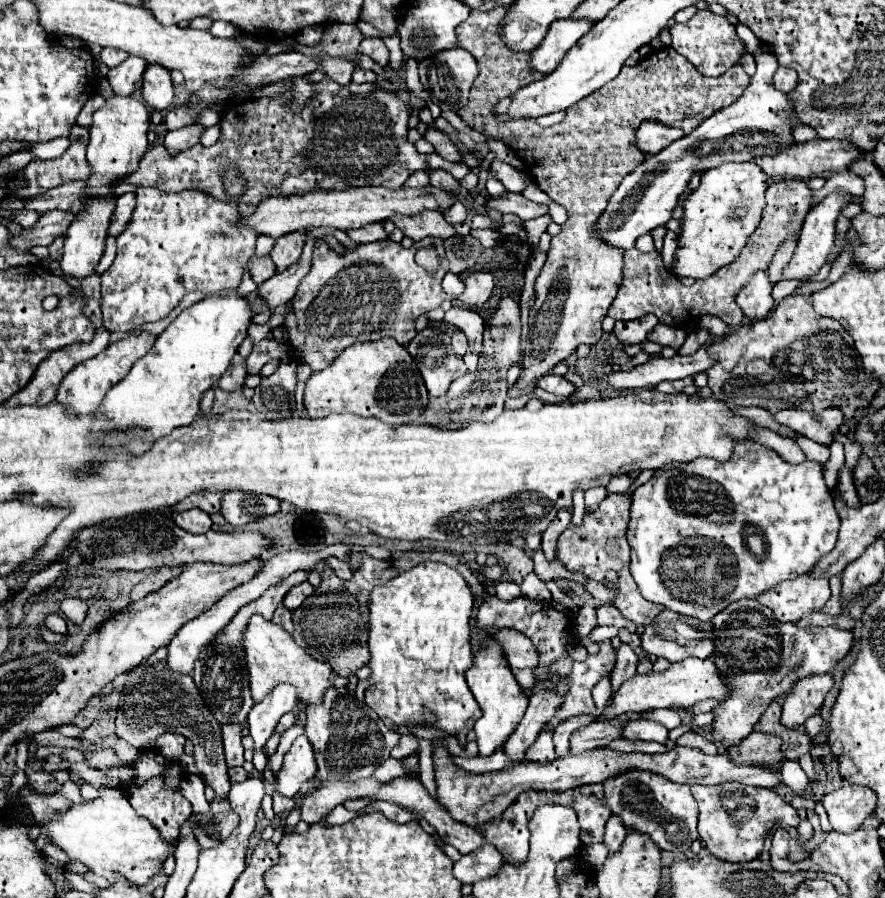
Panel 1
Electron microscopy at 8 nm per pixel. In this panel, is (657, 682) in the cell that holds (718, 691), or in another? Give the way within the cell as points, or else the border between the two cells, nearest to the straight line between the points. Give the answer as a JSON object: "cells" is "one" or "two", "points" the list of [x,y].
{"cells":"one","points":[[704,686],[691,688]]}

